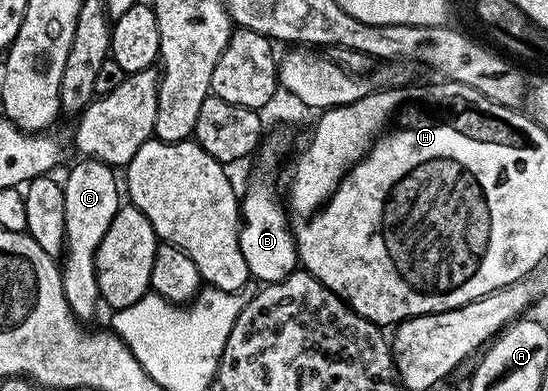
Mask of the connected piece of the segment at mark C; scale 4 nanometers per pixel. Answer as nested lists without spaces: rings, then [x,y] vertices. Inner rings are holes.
[[[80,158],[77,161],[77,164],[69,170],[68,177],[63,177],[62,180],[64,197],[66,198],[66,238],[62,253],[62,275],[64,278],[64,297],[70,310],[76,315],[77,320],[88,322],[88,319],[96,312],[96,304],[101,303],[98,278],[96,277],[96,251],[102,238],[106,238],[106,230],[110,230],[110,222],[114,222],[114,214],[120,209],[122,188],[118,183],[118,176],[112,173],[115,172],[113,165],[103,164],[100,160],[91,158]]]

